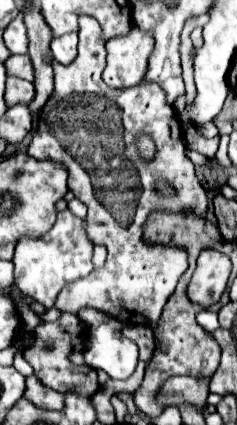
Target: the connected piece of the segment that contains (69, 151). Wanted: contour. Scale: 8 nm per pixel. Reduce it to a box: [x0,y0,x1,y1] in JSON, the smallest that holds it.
[28,16,206,314]

